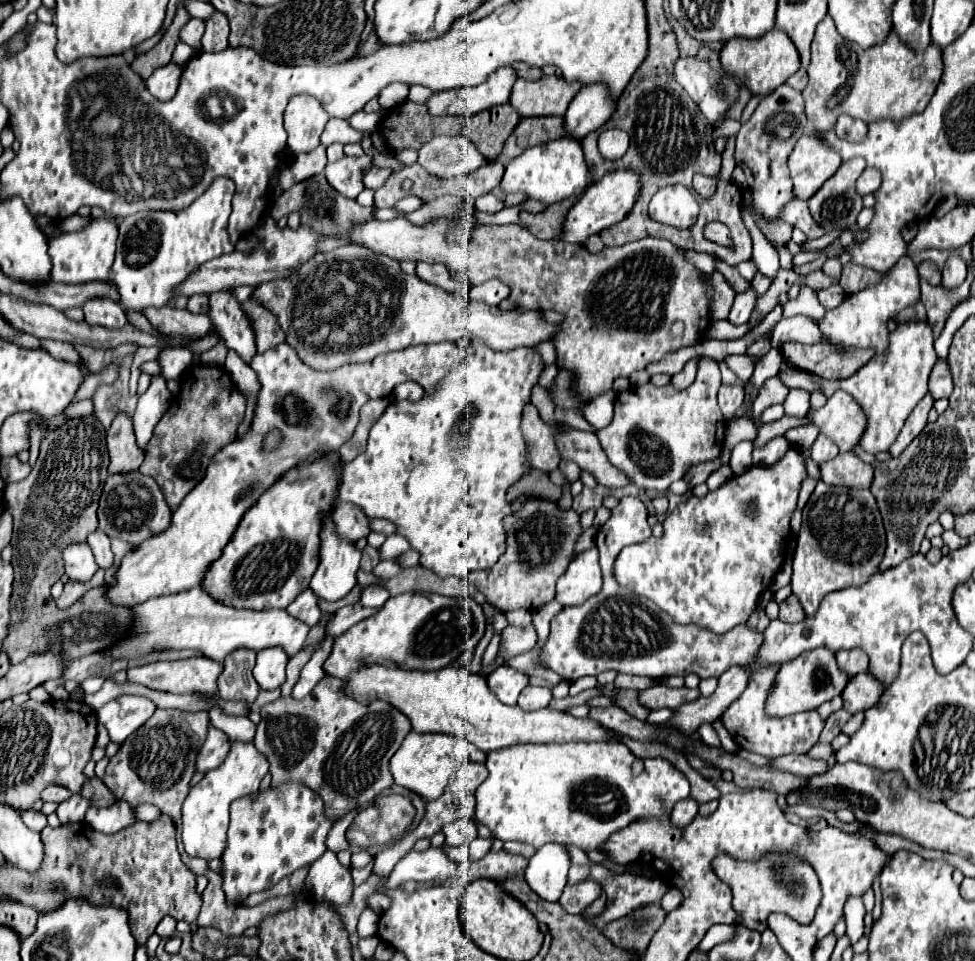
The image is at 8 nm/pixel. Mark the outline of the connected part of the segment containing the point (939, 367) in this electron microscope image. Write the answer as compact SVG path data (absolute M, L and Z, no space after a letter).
M937 361L937 365L933 367L933 373L929 377L929 393L933 397L933 401L949 397L953 391L953 381L949 379L949 367L947 361L941 363Z

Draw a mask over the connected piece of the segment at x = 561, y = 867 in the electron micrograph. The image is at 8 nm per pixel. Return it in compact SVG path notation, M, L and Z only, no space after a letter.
M553 843L537 849L525 869L525 881L541 899L557 901L567 883L567 869L571 861L565 845Z

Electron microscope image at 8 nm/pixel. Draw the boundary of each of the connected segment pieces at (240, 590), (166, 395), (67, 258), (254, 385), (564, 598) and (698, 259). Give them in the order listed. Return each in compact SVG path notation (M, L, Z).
M333 453L289 471L289 479L279 479L243 515L225 553L209 567L203 589L213 599L239 609L285 609L293 603L309 587L309 579L319 565L323 519L335 507L341 477L343 461L339 453Z
M161 375L151 377L151 385L143 395L139 395L137 411L133 415L137 445L143 453L147 453L147 443L151 439L153 427L165 415L165 411L171 407L171 401L173 401L173 395L169 393L165 379Z
M99 217L85 225L81 231L75 233L61 233L59 239L49 243L49 255L53 259L51 279L55 283L89 283L89 281L107 281L109 271L115 257L115 219L113 217Z
M229 349L229 355L227 355L225 371L233 377L233 381L235 381L239 391L251 391L257 397L259 387L261 387L259 379L257 379L257 373L231 349Z
M597 549L583 551L573 559L567 571L557 581L555 599L561 605L581 605L601 589L601 569Z
M683 251L687 259L693 259L693 263L699 265L699 269L705 273L705 275L713 275L717 269L715 269L715 259L711 255L705 255L705 253L695 253L695 251Z

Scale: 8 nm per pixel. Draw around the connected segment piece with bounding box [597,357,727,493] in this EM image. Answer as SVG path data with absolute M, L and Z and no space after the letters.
M703 357L699 363L697 379L685 391L677 391L673 385L657 387L653 383L647 383L647 385L629 387L627 391L617 393L613 421L611 425L607 425L605 429L597 433L601 447L607 453L607 459L611 461L611 465L615 465L619 471L629 475L629 479L633 479L637 487L655 489L663 493L669 489L673 481L683 479L689 467L715 459L721 453L721 447L725 441L725 427L727 427L727 421L721 415L719 405L717 405L719 387L721 387L719 365L713 359Z

